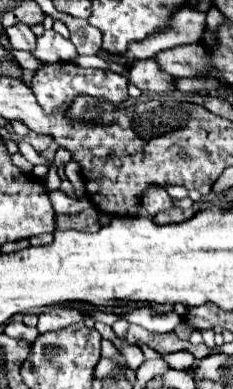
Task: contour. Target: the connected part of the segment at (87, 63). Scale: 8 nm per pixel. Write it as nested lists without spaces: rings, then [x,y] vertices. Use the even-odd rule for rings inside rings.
[[[78,55],[67,62],[82,68],[97,68],[101,70],[114,71],[115,73],[124,75],[126,78],[128,78],[128,75],[129,75],[128,73],[129,70],[127,66],[118,65],[112,62],[106,62],[96,55],[94,56]]]

